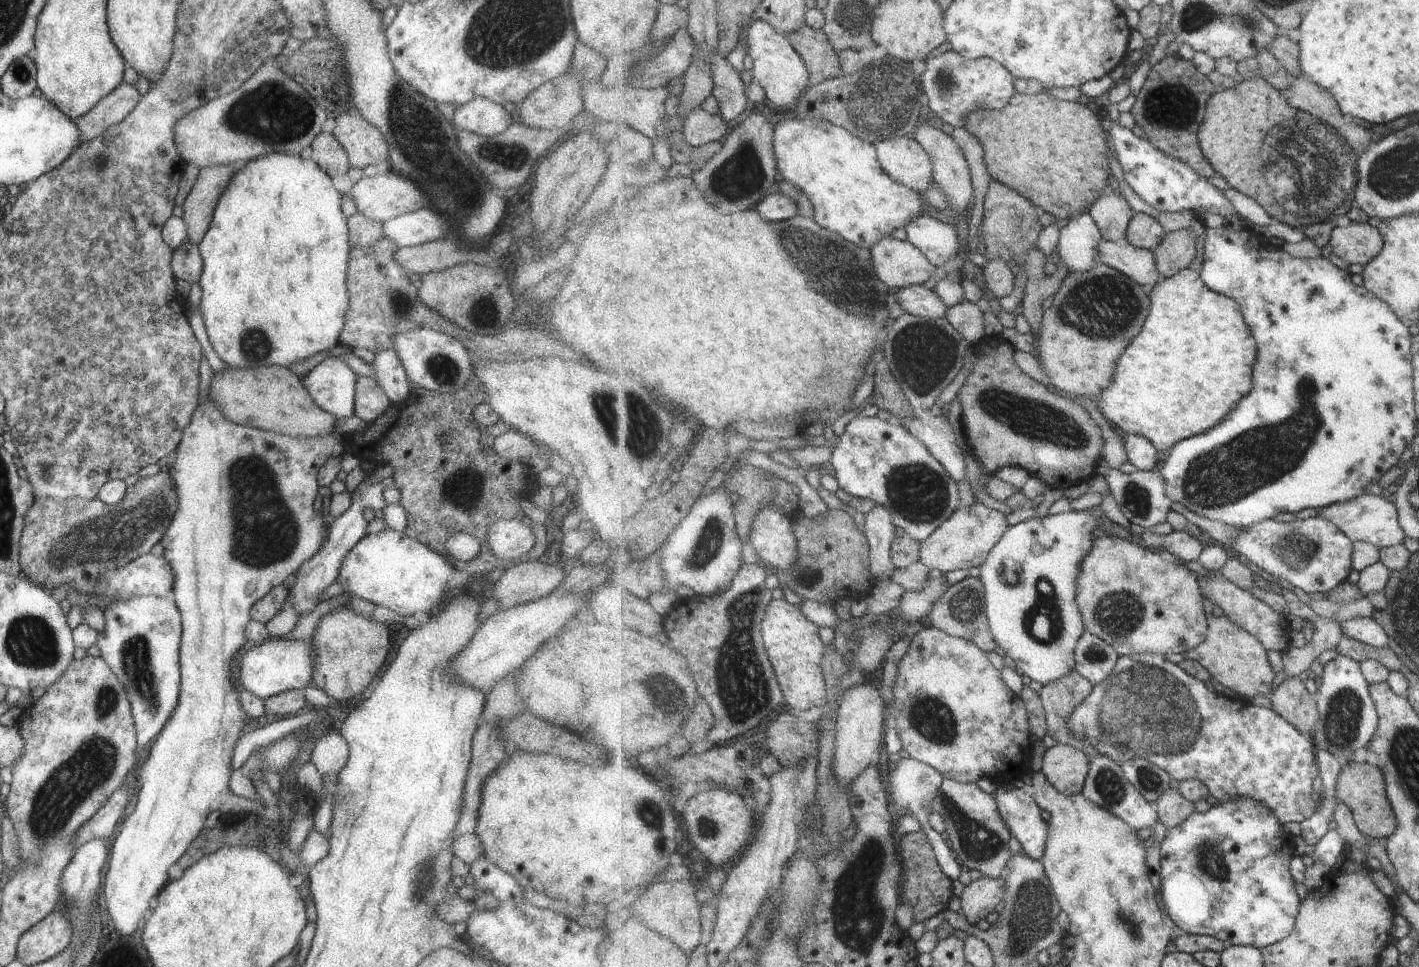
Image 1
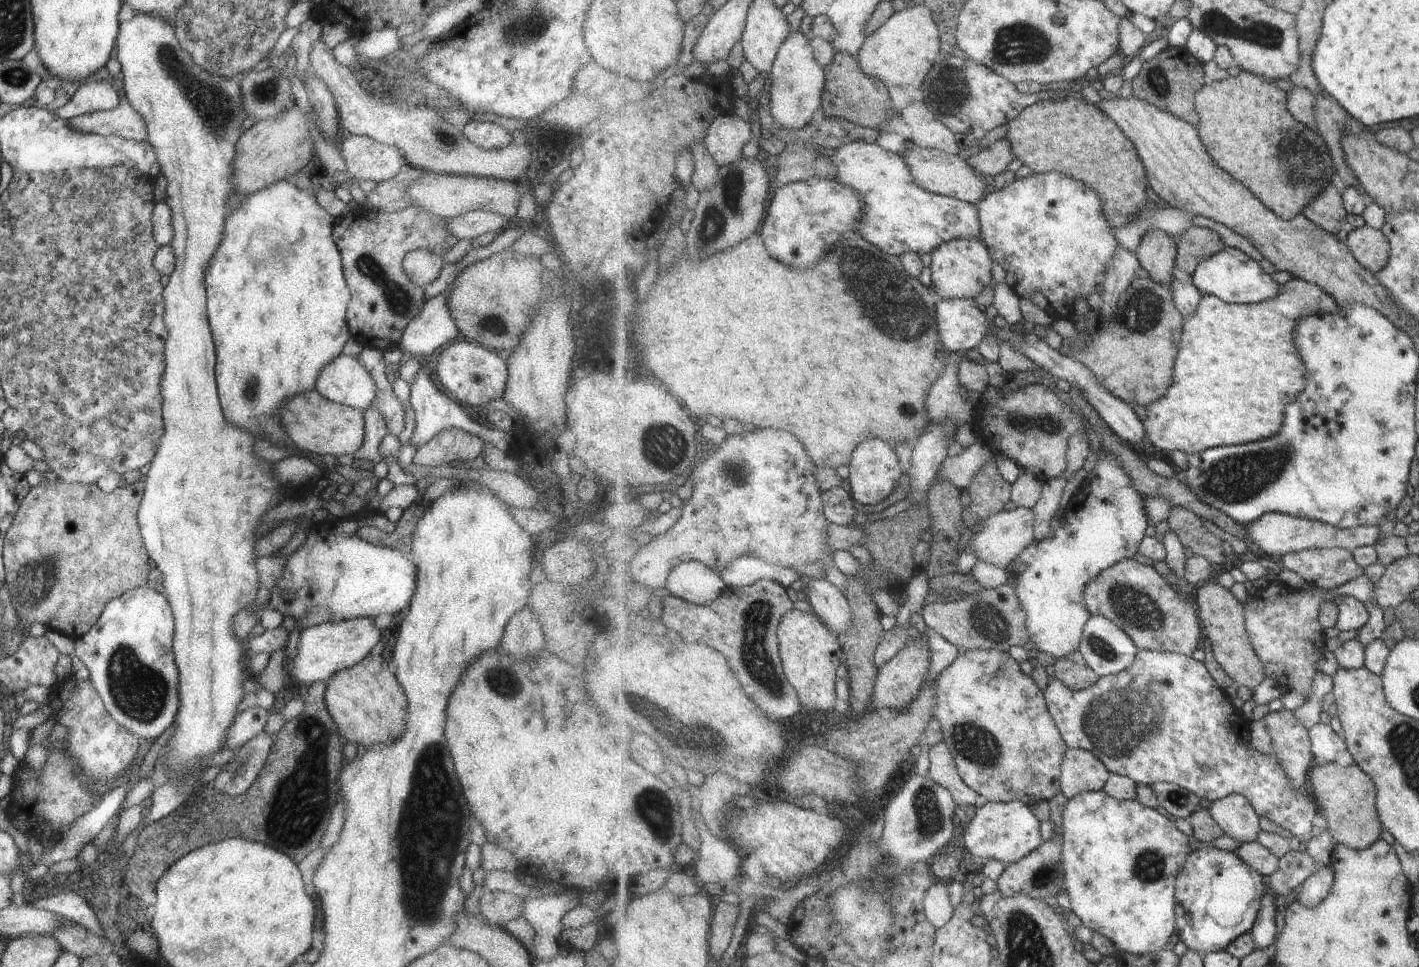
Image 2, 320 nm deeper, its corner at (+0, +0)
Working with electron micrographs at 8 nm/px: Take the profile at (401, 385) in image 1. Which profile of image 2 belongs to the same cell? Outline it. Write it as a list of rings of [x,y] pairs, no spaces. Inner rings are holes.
[[[450,283],[443,292],[439,292],[439,294],[426,300],[420,311],[409,320],[407,326],[403,329],[400,342],[396,346],[403,354],[408,352],[413,357],[426,360],[435,348],[439,348],[441,344],[445,344],[449,340],[460,337],[446,303],[447,295],[451,289],[452,284]]]

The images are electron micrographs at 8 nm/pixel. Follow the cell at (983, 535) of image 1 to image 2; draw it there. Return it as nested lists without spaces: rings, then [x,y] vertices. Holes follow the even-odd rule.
[[[1018,506],[1014,510],[991,514],[985,520],[985,526],[976,530],[973,528],[972,549],[977,562],[1007,570],[1007,566],[1029,546],[1037,542],[1036,538],[1036,512],[1031,507]]]

